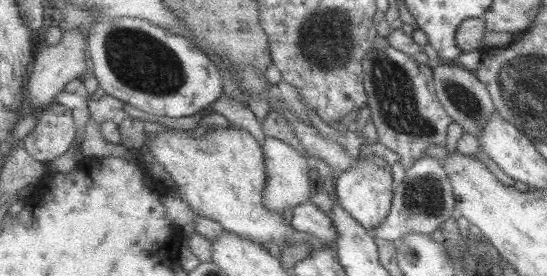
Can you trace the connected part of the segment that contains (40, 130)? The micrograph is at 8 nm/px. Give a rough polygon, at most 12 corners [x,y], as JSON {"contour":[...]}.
{"contour":[[61,104],[42,111],[24,139],[45,163],[67,153],[77,137],[73,112]]}

